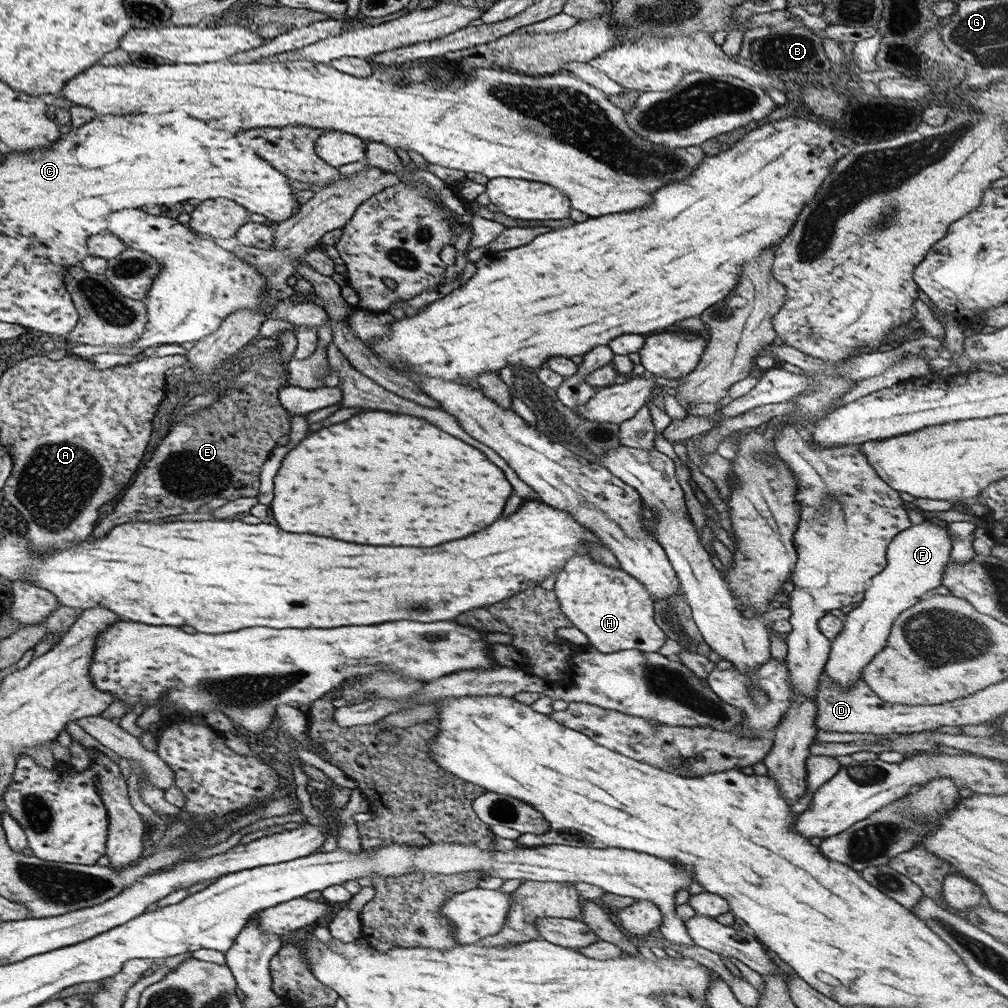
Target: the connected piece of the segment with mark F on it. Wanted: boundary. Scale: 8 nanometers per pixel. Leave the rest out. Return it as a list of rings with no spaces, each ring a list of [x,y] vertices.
[[[919,519],[918,523],[912,523],[910,528],[895,536],[887,545],[883,570],[871,577],[859,605],[845,614],[843,628],[830,641],[823,674],[841,687],[853,685],[862,668],[885,647],[885,639],[897,615],[921,600],[925,592],[941,584],[949,552],[951,541],[947,532],[928,519]]]

